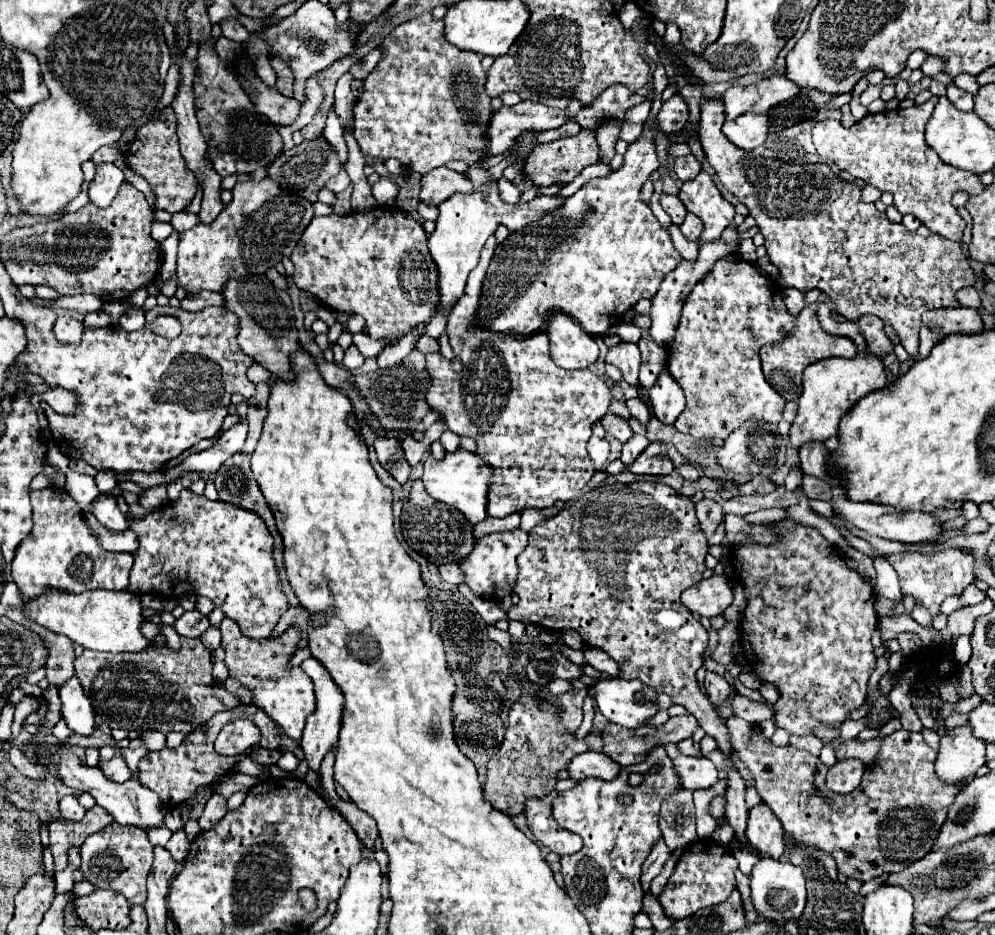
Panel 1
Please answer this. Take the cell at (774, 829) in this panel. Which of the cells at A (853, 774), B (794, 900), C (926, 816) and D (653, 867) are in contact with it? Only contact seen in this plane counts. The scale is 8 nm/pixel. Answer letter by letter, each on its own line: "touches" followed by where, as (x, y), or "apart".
A: apart
B: touches (770, 857)
C: touches (779, 820)
D: apart

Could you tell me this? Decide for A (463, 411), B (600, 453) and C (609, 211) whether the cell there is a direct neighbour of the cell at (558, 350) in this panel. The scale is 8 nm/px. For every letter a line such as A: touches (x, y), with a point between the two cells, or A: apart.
A: touches (554, 361)
B: apart
C: touches (571, 318)

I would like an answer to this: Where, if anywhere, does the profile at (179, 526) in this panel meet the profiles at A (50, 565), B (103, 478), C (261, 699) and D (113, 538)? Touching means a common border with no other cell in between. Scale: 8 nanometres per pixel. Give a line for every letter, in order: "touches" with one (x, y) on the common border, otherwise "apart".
A: touches (130, 570)
B: apart
C: touches (243, 633)
D: touches (136, 537)

